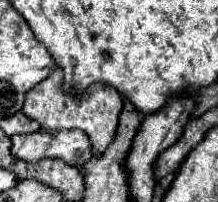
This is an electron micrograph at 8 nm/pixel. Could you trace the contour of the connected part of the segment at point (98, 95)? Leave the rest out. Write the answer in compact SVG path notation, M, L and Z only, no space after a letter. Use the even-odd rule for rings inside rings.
M56 69L48 79L44 79L42 83L38 83L36 87L32 87L28 91L26 103L22 107L24 115L38 121L40 129L44 129L44 131L60 131L60 129L84 131L90 145L92 145L90 155L100 157L104 153L104 149L114 141L114 135L116 135L118 119L124 109L120 93L112 87L106 87L106 85L92 85L90 89L84 91L84 95L78 95L74 99L70 95L64 95L60 85L62 85L62 71Z

